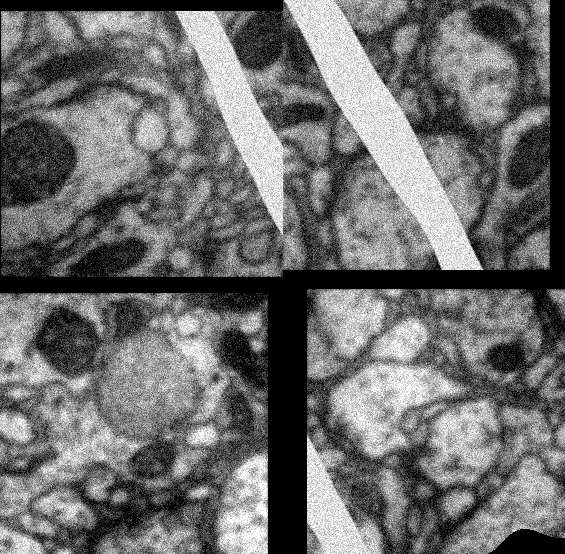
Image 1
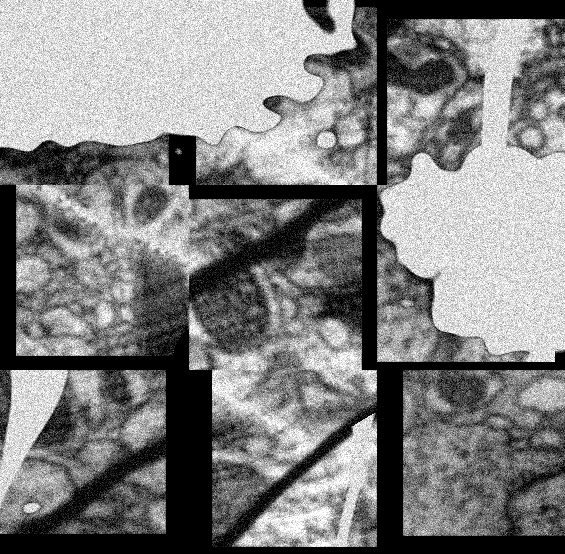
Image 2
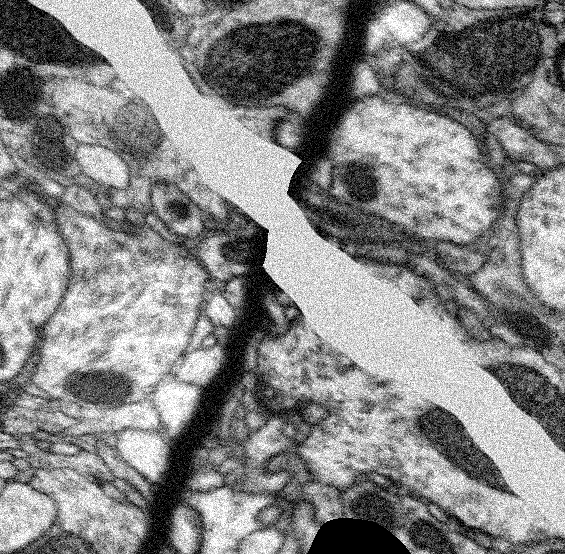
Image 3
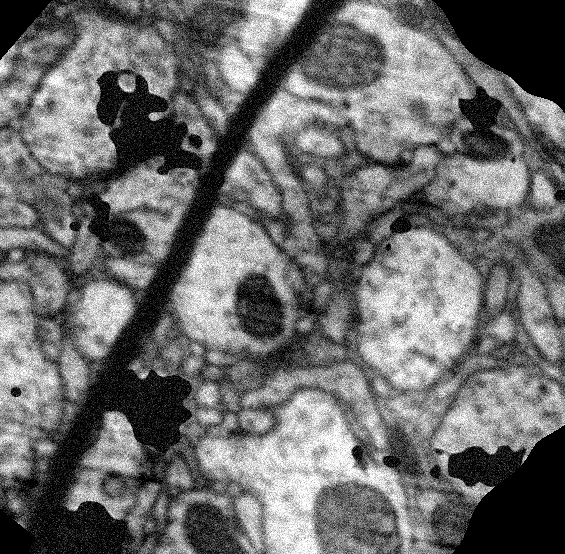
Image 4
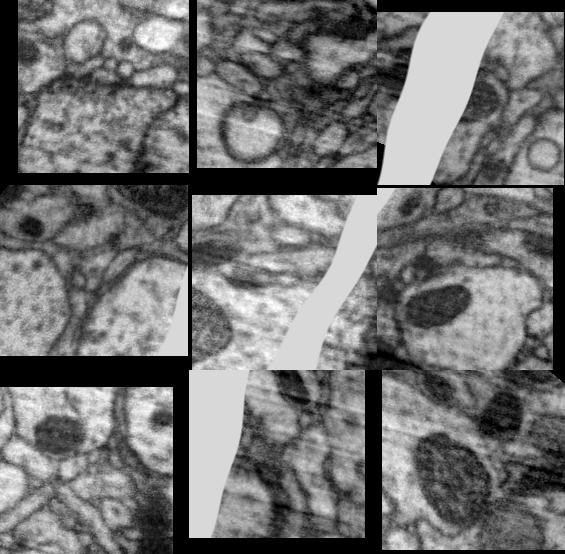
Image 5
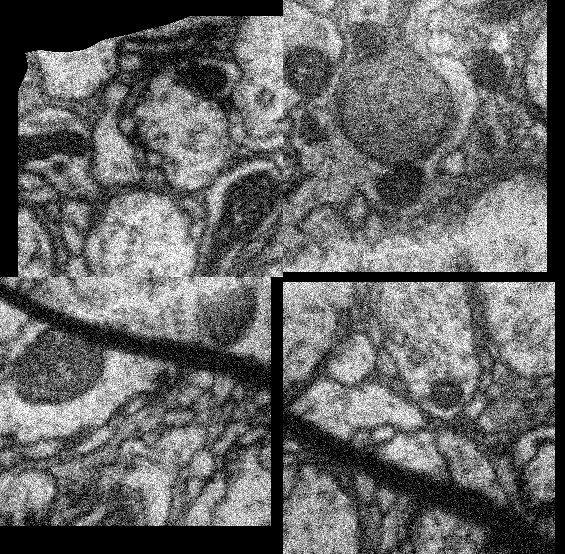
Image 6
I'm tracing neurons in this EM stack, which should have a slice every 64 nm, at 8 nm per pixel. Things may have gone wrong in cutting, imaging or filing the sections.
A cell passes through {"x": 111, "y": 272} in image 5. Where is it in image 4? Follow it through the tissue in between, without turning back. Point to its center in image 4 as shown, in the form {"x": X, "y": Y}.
{"x": 494, "y": 294}

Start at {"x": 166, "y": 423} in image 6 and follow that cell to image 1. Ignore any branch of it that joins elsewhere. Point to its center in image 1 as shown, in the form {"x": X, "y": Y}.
{"x": 157, "y": 214}

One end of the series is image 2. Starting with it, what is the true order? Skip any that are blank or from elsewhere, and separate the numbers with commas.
2, 3, 5, 4, 1, 6

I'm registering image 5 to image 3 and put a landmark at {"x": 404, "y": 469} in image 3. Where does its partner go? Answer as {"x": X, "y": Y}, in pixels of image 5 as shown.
{"x": 402, "y": 26}

